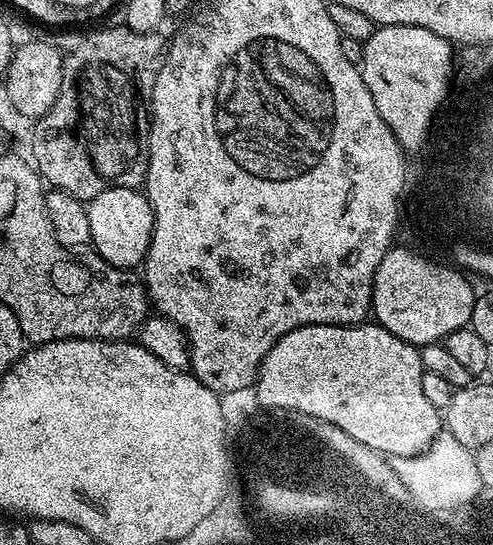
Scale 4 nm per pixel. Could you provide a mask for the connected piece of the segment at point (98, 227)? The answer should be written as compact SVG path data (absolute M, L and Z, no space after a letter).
M110 188L97 194L87 204L91 244L97 255L114 268L134 269L147 257L153 234L153 210L139 188Z

